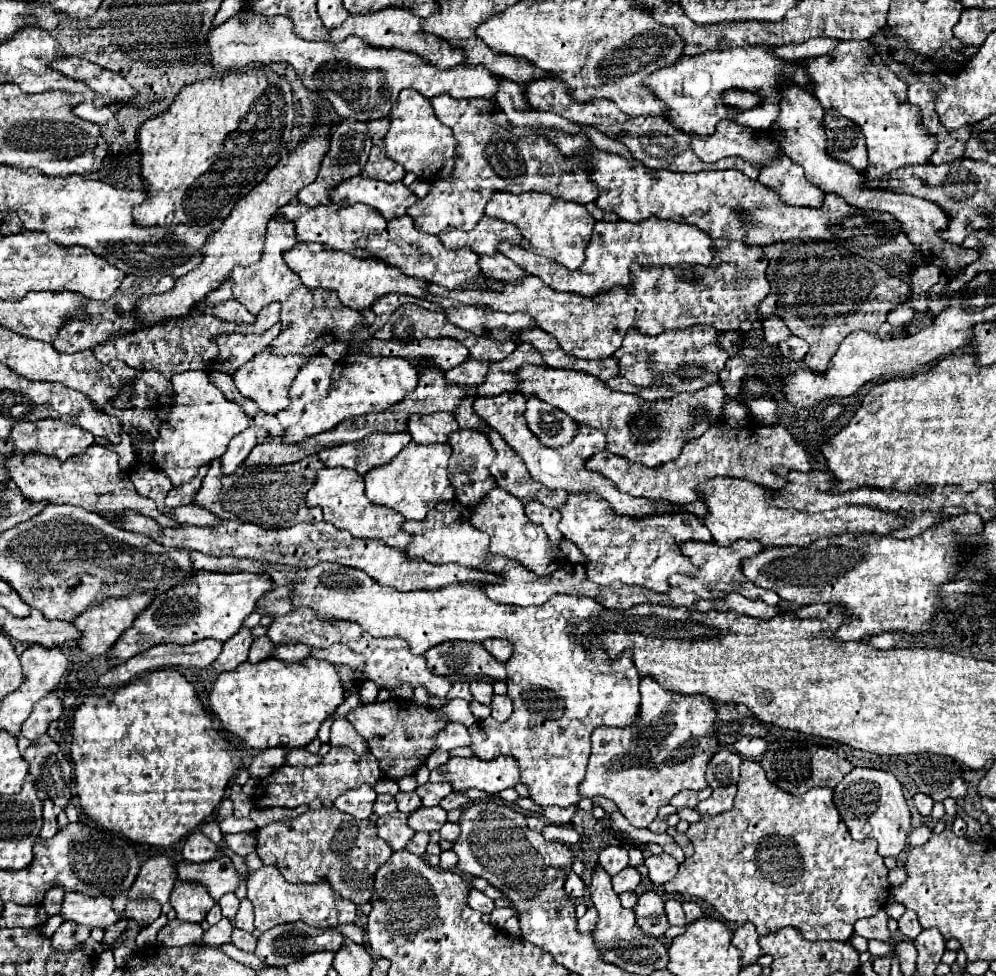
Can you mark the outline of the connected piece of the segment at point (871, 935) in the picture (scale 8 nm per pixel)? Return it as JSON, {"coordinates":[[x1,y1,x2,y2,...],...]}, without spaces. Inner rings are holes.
{"coordinates":[[880,909,874,917,868,919,860,919,856,923,856,933,866,937,866,939,880,939,880,941,888,941,890,937,890,929,888,929,888,915,886,909]]}

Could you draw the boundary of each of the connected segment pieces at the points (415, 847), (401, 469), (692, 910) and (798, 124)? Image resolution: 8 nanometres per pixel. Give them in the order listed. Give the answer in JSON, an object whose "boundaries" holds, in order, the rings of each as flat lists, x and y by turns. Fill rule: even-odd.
{"boundaries":[[[416,833,412,839,410,839,410,843,406,845,406,851,410,851,410,853,414,853,414,855,424,855,424,851,426,851,426,845,428,845,428,841,430,841,430,835,428,833]],[[414,441,408,443,392,461,386,465,374,467,364,475,366,481,366,495,376,505,386,505,406,519,424,519,426,513,442,501,454,499,454,489,446,475,446,465,450,457,448,443,434,443,434,445,416,445]],[[684,901,684,903,682,903,682,907,684,907,684,913,686,913,686,921,688,921,688,923,692,923,692,921,700,919,702,909,700,909,694,901]],[[786,83,782,101,780,101,780,115,772,125,772,135,780,143,782,151,798,165,804,167,806,179,814,185,818,185,826,193,838,193,840,197,846,199,846,203,864,209,864,211,880,211,880,213,890,213,902,227,902,231,908,235,908,239,924,253,926,261,940,267,940,269,964,269,966,265,974,263,978,259,976,249,966,249,962,245,950,243,942,237,942,231,948,229,950,225,950,215,944,207,938,203,898,193,892,189,870,189,864,183,864,177,860,171,856,171,852,165,838,161,828,155,826,151,826,133,824,133,824,109,816,97,810,93,798,89,796,85]]]}

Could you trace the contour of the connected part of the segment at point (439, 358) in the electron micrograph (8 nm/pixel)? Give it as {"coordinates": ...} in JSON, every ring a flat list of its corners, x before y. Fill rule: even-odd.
{"coordinates":[[448,337,416,341,414,349,416,349,416,355,412,355,412,361,432,359,444,371,458,367,460,363,464,363,470,357,470,353,468,353,468,349,464,349,464,345,460,345,458,341,448,339]]}

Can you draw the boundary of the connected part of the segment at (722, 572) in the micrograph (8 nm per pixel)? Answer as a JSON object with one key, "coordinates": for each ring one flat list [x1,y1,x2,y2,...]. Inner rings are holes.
{"coordinates":[[740,539,728,547,722,547,716,543,690,541,690,543,682,545,682,553,686,553,692,559,692,563,698,567,698,575,672,575,668,579,668,583,678,585,684,591,694,591,702,599,720,599,732,591,738,591,740,595,744,595,748,599,760,599,760,601,766,601,768,605,776,605,780,601,780,597,775,591,756,587,756,583,746,579,746,575,742,573,742,561,750,559,762,551,764,551,764,545,760,541,746,541,746,539]]}

